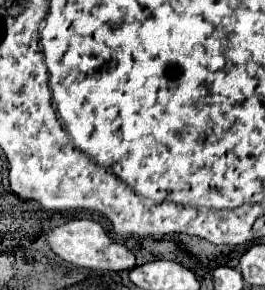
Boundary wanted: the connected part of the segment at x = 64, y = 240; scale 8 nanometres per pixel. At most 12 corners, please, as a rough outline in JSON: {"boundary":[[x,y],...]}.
{"boundary":[[92,219],[54,227],[48,243],[58,257],[94,271],[136,265],[124,243]]}

